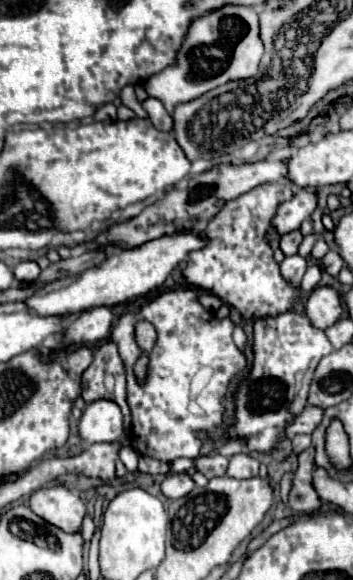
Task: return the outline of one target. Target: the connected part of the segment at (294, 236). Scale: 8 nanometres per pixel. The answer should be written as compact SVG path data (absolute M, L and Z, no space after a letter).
M300 230L282 234L282 238L280 238L280 248L282 248L282 252L284 252L286 256L296 254L296 252L298 252L298 246L300 246L300 242L302 242L302 238L304 238L304 236L302 236Z

